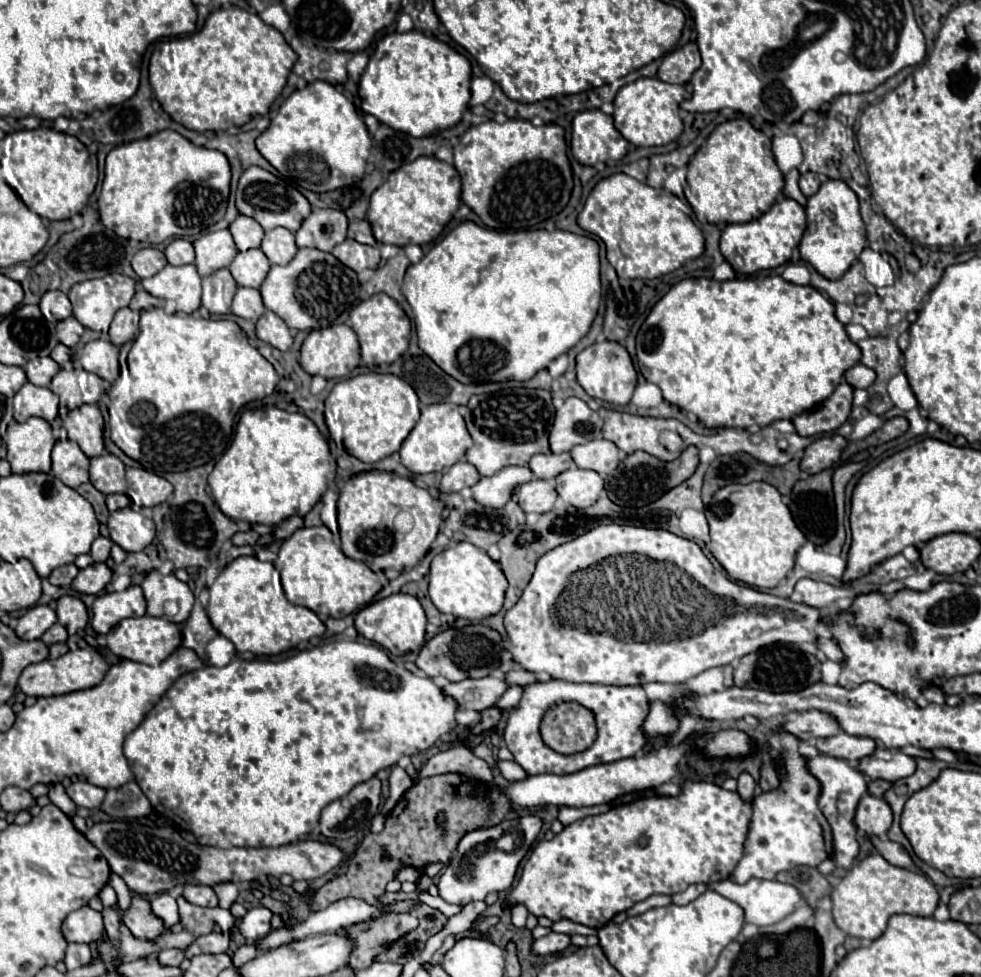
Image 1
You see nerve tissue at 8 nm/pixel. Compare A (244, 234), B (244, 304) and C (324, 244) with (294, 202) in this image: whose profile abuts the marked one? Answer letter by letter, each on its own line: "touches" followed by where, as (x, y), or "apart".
A: touches (254, 220)
B: apart
C: touches (303, 220)

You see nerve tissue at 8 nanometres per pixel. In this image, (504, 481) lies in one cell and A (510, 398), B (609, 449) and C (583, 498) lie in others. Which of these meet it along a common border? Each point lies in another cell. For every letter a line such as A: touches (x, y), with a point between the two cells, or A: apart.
A: touches (499, 470)
B: apart
C: apart

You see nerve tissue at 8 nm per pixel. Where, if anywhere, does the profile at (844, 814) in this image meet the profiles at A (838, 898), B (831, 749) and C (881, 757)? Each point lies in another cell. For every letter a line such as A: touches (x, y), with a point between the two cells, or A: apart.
A: touches (851, 866)
B: touches (839, 757)
C: touches (862, 772)

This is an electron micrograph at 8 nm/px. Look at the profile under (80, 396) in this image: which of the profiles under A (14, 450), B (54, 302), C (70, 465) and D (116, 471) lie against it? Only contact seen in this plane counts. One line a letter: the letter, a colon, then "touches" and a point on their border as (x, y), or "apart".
A: apart
B: apart
C: apart
D: apart

